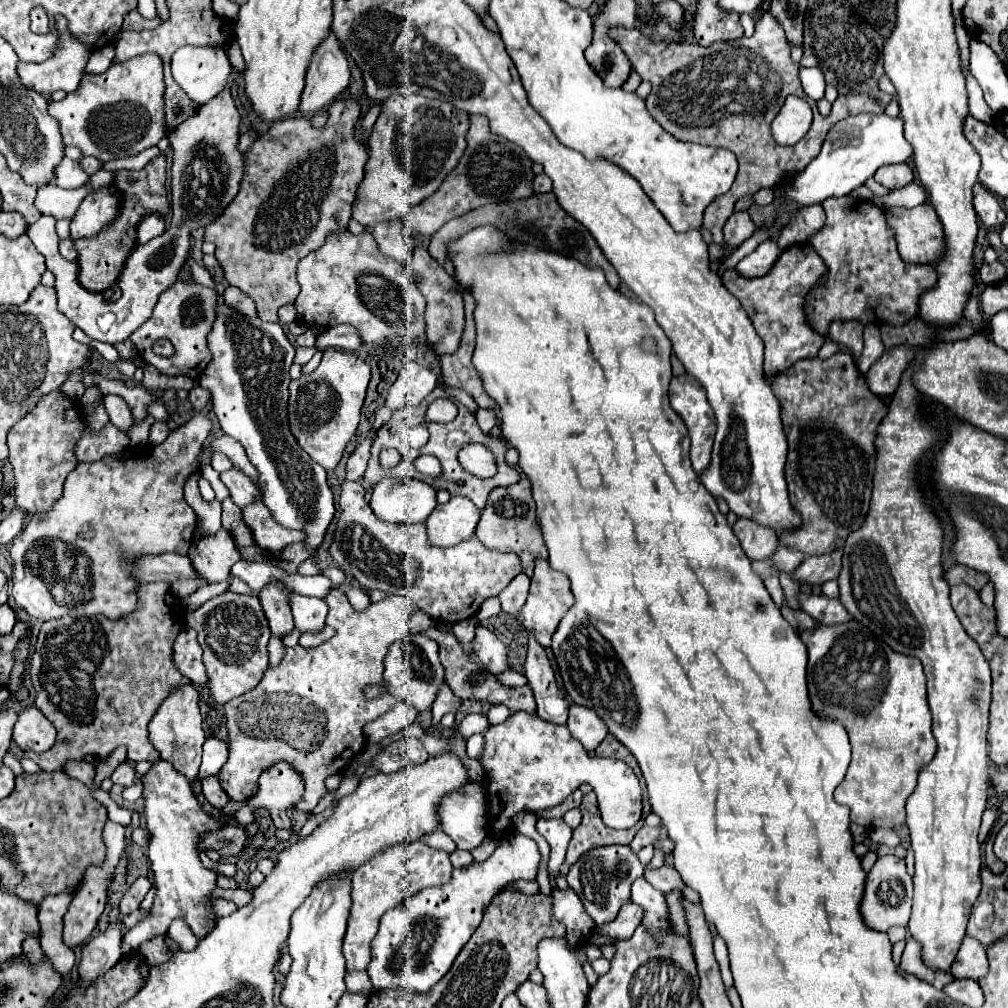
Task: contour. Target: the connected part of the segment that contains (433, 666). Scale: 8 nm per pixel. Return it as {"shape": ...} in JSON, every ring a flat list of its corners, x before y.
{"shape":[[409,634,405,640,397,640,389,646,389,652,383,662,383,680,389,692,397,698,403,698,405,702,411,702,419,710,419,714,433,706,435,694,439,692,439,686,445,682,445,672,437,652,437,642,433,642,425,634]]}

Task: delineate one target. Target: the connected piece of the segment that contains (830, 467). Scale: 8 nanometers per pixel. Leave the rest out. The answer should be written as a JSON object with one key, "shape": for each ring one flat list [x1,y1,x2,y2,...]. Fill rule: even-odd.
{"shape":[[837,352,827,360,797,360,797,364,793,364,789,370,773,378,771,388,781,402,781,418,789,442,789,456,785,466,789,498,793,508,803,518,803,526,795,532,785,532,781,536,781,542,785,542,785,546,789,548,801,550,807,556,829,554,837,548,843,548,847,536,861,528,869,512,877,460,875,436,881,420,887,416,887,404,879,396,869,392,865,376,857,370,855,360,849,352]]}

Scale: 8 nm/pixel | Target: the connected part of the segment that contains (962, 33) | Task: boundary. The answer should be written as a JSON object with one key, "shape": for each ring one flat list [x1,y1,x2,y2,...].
{"shape":[[955,20,955,30,957,30,957,40,959,40,959,48,961,48,961,62,963,62,963,66,967,66,969,64,969,32,963,28,963,24,961,24,961,20]]}

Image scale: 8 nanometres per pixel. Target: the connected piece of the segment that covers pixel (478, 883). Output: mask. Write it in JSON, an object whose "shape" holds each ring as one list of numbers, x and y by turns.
{"shape":[[513,832,499,842,489,860,457,868,451,882,439,888,425,888,385,912,377,936,371,940,371,962,367,966,373,986,371,992,387,988,407,988,413,992,431,990,447,974,461,948,481,924,483,910,491,898,509,882,535,880,539,866,541,854,537,844]]}

